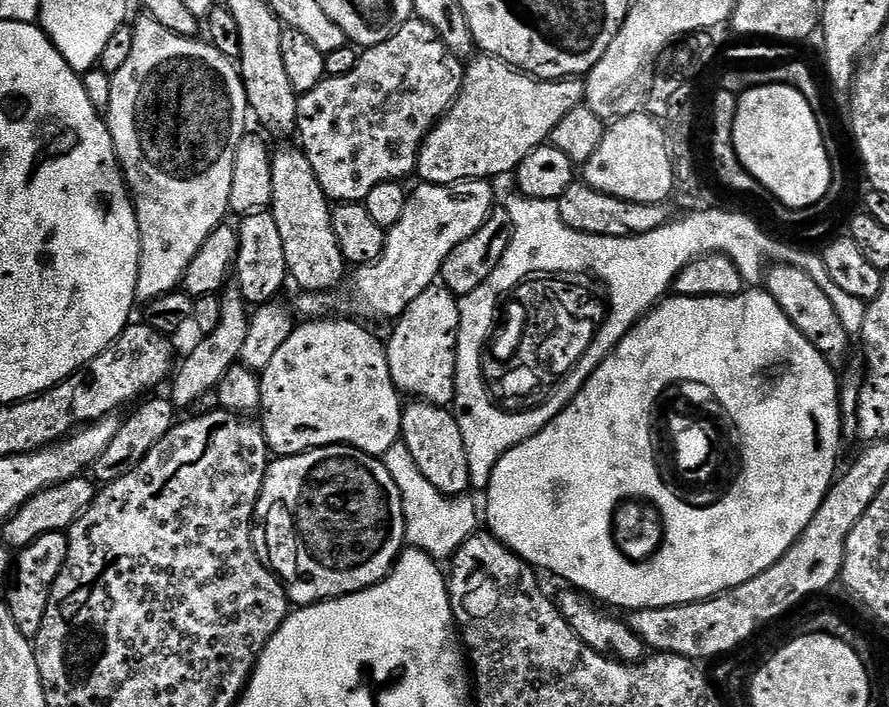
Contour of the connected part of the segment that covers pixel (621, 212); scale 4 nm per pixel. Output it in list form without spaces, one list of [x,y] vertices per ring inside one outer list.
[[[583,182],[572,183],[560,195],[558,203],[562,214],[562,222],[566,222],[566,226],[595,236],[626,238],[627,236],[650,234],[654,230],[658,230],[663,224],[669,223],[674,216],[674,213],[668,209],[669,205],[667,203],[639,204],[638,202],[626,202],[622,198],[602,194]]]

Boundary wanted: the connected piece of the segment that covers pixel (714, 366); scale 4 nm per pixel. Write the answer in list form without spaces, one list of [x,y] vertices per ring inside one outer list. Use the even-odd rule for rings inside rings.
[[[745,290],[739,296],[686,297],[672,294],[661,300],[644,319],[638,321],[617,342],[616,349],[598,365],[594,374],[590,374],[590,378],[580,387],[575,398],[541,432],[534,434],[526,442],[514,446],[497,462],[486,489],[486,495],[488,495],[488,525],[486,528],[510,551],[515,552],[527,564],[532,565],[533,569],[539,570],[541,573],[553,572],[558,579],[568,583],[565,585],[587,594],[593,601],[599,602],[601,605],[613,604],[616,608],[639,610],[642,608],[673,608],[679,604],[699,604],[701,600],[721,596],[724,592],[729,592],[731,588],[742,586],[742,582],[750,582],[750,578],[754,578],[758,574],[762,574],[762,570],[774,566],[774,562],[778,562],[778,558],[782,558],[782,554],[786,554],[786,550],[790,550],[790,546],[804,533],[806,526],[810,526],[810,518],[814,518],[818,506],[822,506],[833,480],[838,475],[836,459],[840,456],[840,440],[842,441],[842,421],[840,419],[840,380],[837,369],[828,364],[826,358],[822,358],[822,354],[818,354],[818,350],[814,350],[814,346],[810,346],[810,342],[800,333],[798,326],[794,326],[794,322],[790,322],[790,318],[786,318],[782,306],[778,306],[776,299],[767,290]]]

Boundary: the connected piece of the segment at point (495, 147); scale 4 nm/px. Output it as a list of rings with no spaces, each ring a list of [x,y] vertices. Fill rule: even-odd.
[[[477,55],[467,61],[464,85],[453,102],[452,109],[432,127],[420,147],[415,175],[425,184],[463,184],[469,180],[491,181],[492,176],[515,173],[516,168],[541,144],[549,143],[554,126],[562,122],[570,110],[584,103],[584,80],[537,80],[519,71],[497,56]]]

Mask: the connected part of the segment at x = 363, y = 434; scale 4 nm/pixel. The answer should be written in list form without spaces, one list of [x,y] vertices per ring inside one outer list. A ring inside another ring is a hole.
[[[325,318],[315,322],[300,322],[295,325],[290,334],[290,338],[286,338],[286,342],[282,342],[282,347],[274,353],[274,358],[270,358],[270,366],[266,366],[260,376],[260,389],[262,390],[262,398],[260,399],[260,412],[262,419],[262,427],[264,429],[264,437],[268,443],[269,453],[273,457],[297,456],[303,452],[309,452],[315,448],[325,448],[326,446],[334,446],[335,444],[345,444],[351,448],[356,448],[360,452],[365,452],[371,456],[379,456],[383,458],[390,446],[401,443],[400,427],[402,426],[402,414],[404,413],[404,404],[402,403],[402,393],[396,384],[390,378],[390,362],[388,361],[388,349],[372,332],[367,332],[360,323],[355,319],[352,320],[336,320],[337,318]]]

